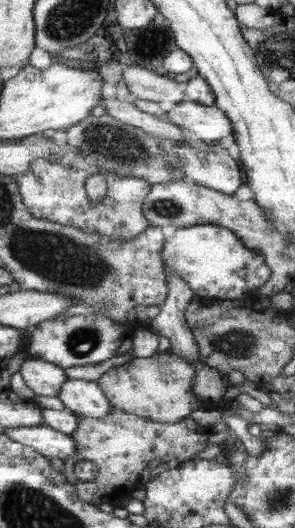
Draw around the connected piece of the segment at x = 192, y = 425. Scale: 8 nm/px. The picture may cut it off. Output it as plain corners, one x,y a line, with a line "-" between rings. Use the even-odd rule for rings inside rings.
111,407
111,413
107,417
79,416
79,427
73,433
77,442
77,453
73,457
64,460
63,473
67,480
75,484
78,495
92,505
110,504
113,508
121,506
126,498
131,498
130,493
141,486
141,471
147,469
147,463
161,459
162,463
172,465
178,462
190,462
197,453
201,453
208,442
204,441
206,434
212,429
206,430
195,419
187,416
183,421
158,422
147,418
127,413
127,410
-
77,461
94,461
99,467
99,474
95,480
83,481
75,475

